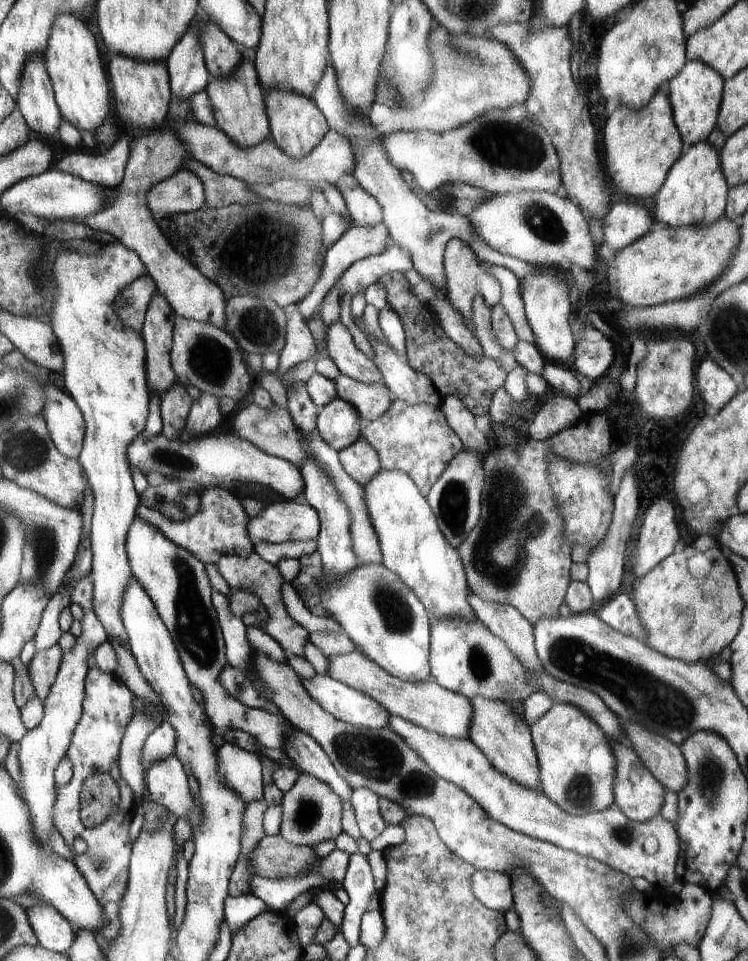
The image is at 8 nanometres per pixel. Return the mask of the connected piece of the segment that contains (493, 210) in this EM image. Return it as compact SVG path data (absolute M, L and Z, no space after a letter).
M523 190L509 192L506 195L492 194L487 202L468 218L476 234L486 244L502 254L513 256L531 265L552 265L562 270L583 269L593 273L596 271L595 264L599 257L596 253L598 247L590 231L590 224L582 208L572 204L565 193Z

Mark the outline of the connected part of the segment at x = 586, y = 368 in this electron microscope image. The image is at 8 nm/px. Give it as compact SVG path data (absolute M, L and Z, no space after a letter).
M606 337L600 340L582 339L575 350L576 373L581 379L596 378L608 372L614 364L614 343Z

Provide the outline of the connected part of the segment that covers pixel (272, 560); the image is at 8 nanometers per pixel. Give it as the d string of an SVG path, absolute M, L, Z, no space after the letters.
M315 540L289 541L282 543L255 542L254 551L265 562L276 565L280 560L300 559L302 556L310 556L317 552Z

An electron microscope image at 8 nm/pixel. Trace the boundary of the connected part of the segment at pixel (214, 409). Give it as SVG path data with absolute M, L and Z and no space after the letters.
M201 393L191 404L187 424L188 430L194 435L193 438L208 434L224 421L226 416L220 410L218 399L215 394Z

